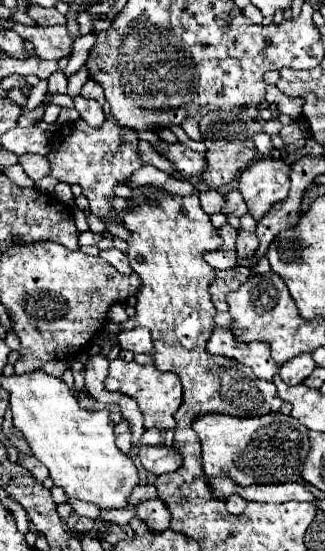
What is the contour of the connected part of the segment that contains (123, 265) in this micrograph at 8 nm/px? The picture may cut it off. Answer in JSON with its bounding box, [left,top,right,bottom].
[99,247,133,275]

